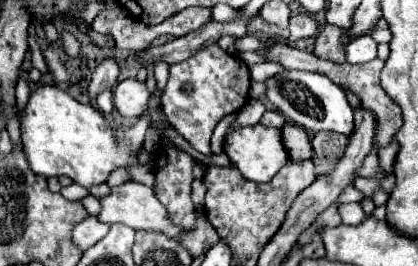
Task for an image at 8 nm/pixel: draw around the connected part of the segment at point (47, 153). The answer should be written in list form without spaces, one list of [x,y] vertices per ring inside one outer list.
[[[38,84],[30,94],[30,102],[24,112],[20,112],[22,144],[32,170],[40,176],[68,176],[72,182],[92,188],[108,182],[108,176],[116,168],[138,166],[138,154],[144,146],[144,132],[150,122],[150,114],[158,107],[155,93],[152,94],[149,108],[126,136],[124,144],[112,134],[110,124],[104,114],[90,104],[80,104],[70,94],[62,92],[52,84]]]

